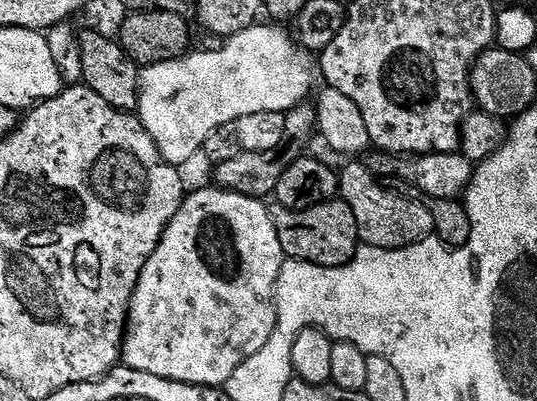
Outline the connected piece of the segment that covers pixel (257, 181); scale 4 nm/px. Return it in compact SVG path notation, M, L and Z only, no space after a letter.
M303 101L290 111L285 112L286 124L284 125L285 141L276 149L268 153L252 153L242 151L232 161L224 161L213 168L213 182L224 191L235 191L244 197L269 200L273 196L276 185L280 185L280 177L284 177L284 169L292 165L297 159L303 158L306 142L315 138L318 126L318 112L309 102Z

